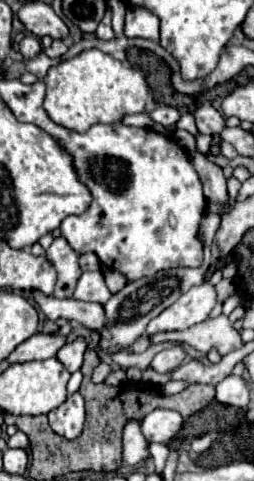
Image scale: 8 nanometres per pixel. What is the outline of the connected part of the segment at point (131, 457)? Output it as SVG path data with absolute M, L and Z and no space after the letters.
M127 422L123 430L123 462L139 464L149 458L149 442L141 434L137 422Z

